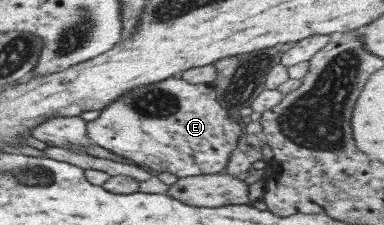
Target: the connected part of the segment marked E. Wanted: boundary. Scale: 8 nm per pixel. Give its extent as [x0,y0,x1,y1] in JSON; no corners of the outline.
[86,77,244,178]

